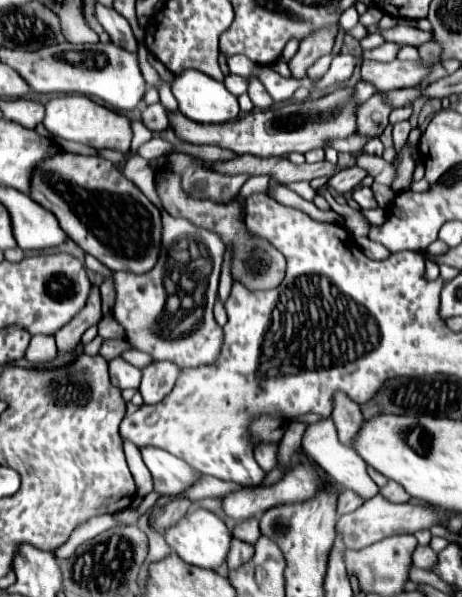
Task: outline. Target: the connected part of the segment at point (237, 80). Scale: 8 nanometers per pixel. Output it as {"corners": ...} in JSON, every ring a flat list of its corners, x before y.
{"corners":[[229,74,227,78,225,78,225,82,223,82,225,86,227,86,227,90,231,92,231,94,235,94,235,96,241,96,241,94,245,94,247,92,247,88,249,88,249,80,247,78,243,78,243,76,235,76,235,74]]}

